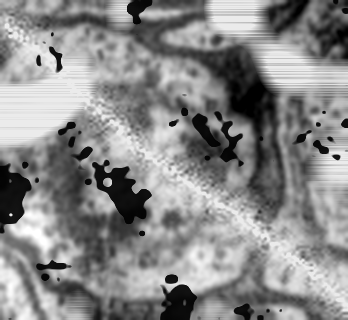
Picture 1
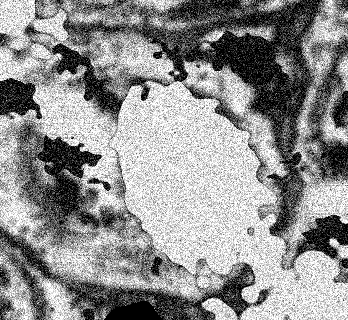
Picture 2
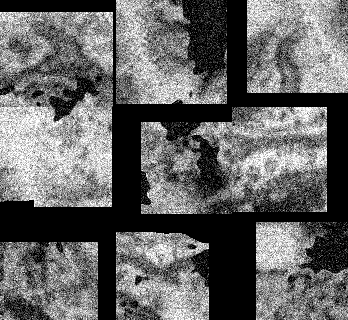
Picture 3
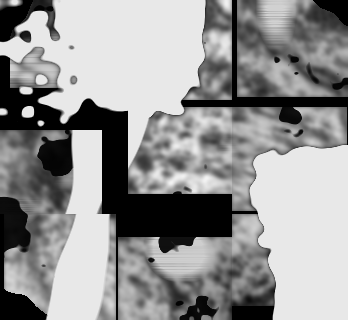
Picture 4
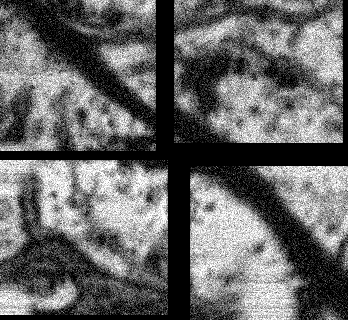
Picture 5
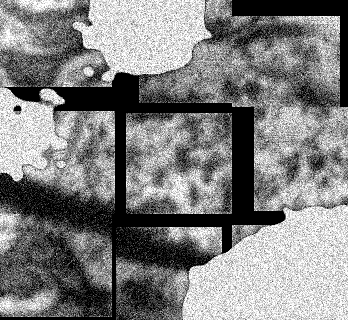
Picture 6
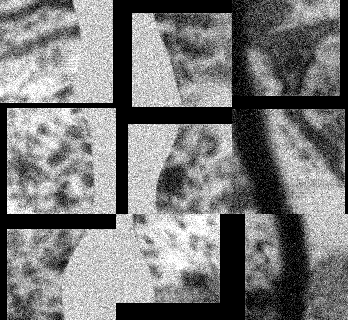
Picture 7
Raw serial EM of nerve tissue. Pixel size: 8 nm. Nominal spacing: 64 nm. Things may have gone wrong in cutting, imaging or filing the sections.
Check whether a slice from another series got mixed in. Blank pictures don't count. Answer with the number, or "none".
none

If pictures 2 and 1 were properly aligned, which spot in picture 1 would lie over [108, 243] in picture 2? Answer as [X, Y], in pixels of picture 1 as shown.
[112, 252]

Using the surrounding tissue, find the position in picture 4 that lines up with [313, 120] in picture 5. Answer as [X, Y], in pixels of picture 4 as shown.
[46, 260]

